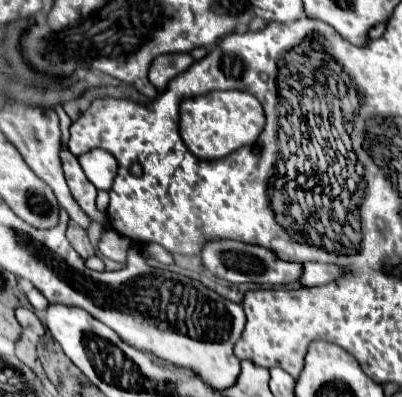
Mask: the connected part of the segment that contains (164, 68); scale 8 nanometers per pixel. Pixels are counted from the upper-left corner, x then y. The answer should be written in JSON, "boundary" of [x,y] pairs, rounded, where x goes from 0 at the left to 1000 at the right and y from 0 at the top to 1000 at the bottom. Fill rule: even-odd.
{"boundary":[[[408,136],[398,146],[388,146],[378,156],[373,171],[373,207],[388,217],[393,232],[403,232],[413,222],[413,212],[453,186],[458,176],[468,176],[468,166],[478,161],[478,141],[473,136]]]}

